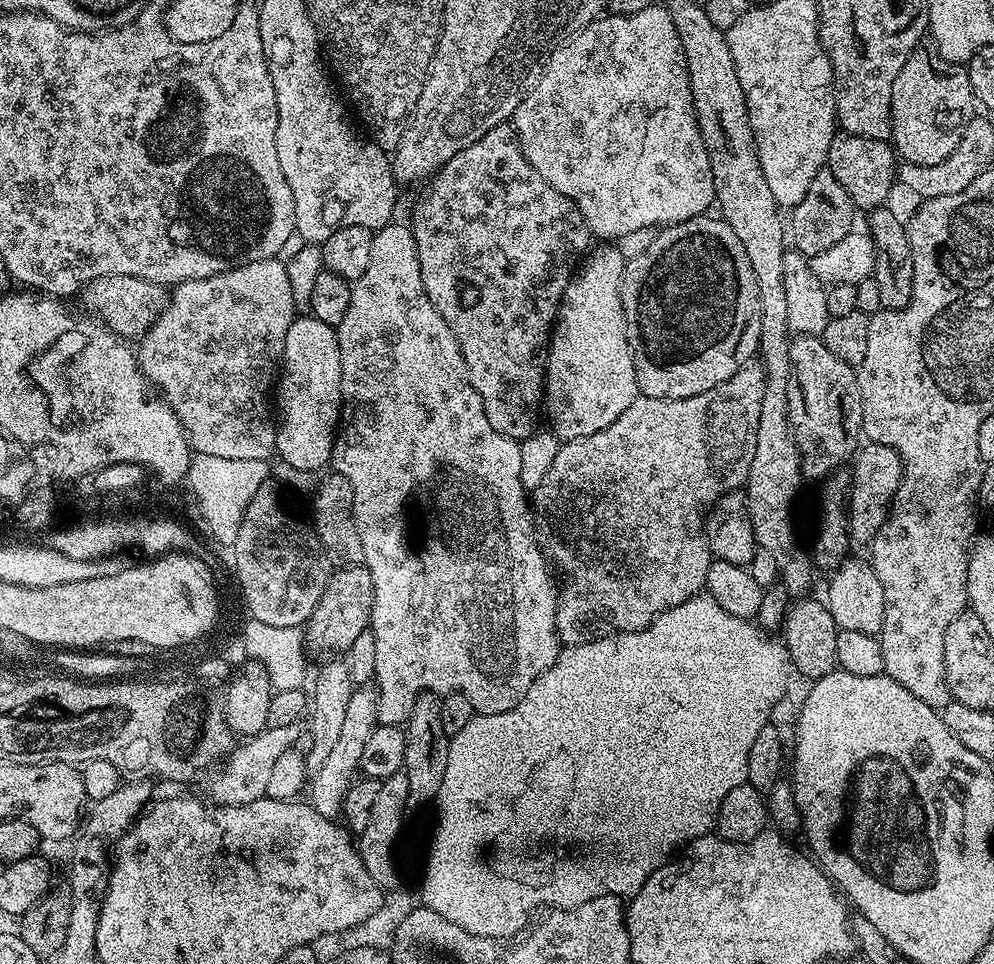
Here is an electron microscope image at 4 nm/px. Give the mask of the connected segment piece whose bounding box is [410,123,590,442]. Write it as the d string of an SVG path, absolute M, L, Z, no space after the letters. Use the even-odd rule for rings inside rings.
M511 123L499 124L494 130L478 138L478 142L466 146L466 150L454 154L454 158L450 158L450 162L446 162L439 172L431 177L428 186L428 193L417 202L416 209L412 212L412 220L410 219L414 242L418 248L418 262L422 270L422 286L430 302L446 322L446 326L450 326L458 342L460 353L466 362L468 380L482 398L482 406L486 410L486 418L490 418L490 426L494 426L498 434L506 434L511 440L519 442L537 431L536 419L539 416L541 419L544 399L544 370L548 367L548 358L532 358L532 324L555 325L556 311L560 309L560 299L564 297L566 286L572 281L582 257L590 248L588 223L573 200L566 198L558 190L554 190L554 186L547 184L542 174L538 174L538 170L530 166L530 162L522 154L520 144L516 141L516 134Z

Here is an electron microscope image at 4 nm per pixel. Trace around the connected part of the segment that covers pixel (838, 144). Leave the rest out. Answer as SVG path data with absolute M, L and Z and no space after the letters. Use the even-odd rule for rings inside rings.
M837 134L830 142L826 168L834 174L834 178L838 178L838 182L842 182L853 205L860 210L887 205L892 187L898 184L898 157L893 145L887 140Z

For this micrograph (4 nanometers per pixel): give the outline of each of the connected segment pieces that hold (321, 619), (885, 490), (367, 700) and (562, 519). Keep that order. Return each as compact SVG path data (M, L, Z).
M340 566L332 573L317 606L303 625L304 646L313 656L332 658L344 654L358 638L358 634L370 628L374 606L374 582L363 566Z
M871 442L856 449L850 464L851 496L848 499L848 520L851 539L858 545L871 545L872 539L880 535L882 526L888 521L890 505L904 473L904 463L890 446Z
M359 687L353 689L350 696L349 705L346 706L345 722L341 727L341 737L337 739L337 743L334 746L333 753L329 753L329 757L326 758L326 762L316 773L313 773L310 782L310 792L312 788L312 794L309 798L312 808L318 810L320 814L328 819L335 819L343 809L344 796L355 779L356 771L361 767L363 763L365 748L367 742L370 740L370 734L378 726L377 718L377 704L376 694L373 689L369 687Z
M745 366L738 370L738 374L734 374L734 378L730 378L726 382L722 382L722 386L718 386L714 390L706 390L706 394L694 394L694 398L682 398L675 400L674 398L650 398L649 396L637 395L634 402L630 402L630 406L626 406L626 410L622 410L622 414L618 414L618 418L614 418L614 422L610 422L610 426L606 426L606 430L598 430L598 434L590 434L583 436L577 440L565 440L560 445L558 454L554 454L554 458L548 467L548 473L545 474L544 480L537 488L531 489L530 507L532 515L536 522L536 537L538 538L538 546L544 551L544 558L553 569L556 568L564 575L564 589L560 588L556 598L556 634L560 637L561 645L571 646L573 644L587 644L589 640L598 640L601 636L611 636L617 632L637 632L646 626L650 626L656 621L666 610L670 610L674 606L678 606L682 602L686 602L692 596L701 595L704 583L706 582L706 574L709 566L712 565L714 559L710 546L708 545L708 534L706 531L706 517L714 504L721 503L725 499L727 492L732 492L741 487L748 479L748 471L750 470L750 462L754 458L754 438L758 438L758 414L762 414L762 394L764 393L764 370L763 367Z

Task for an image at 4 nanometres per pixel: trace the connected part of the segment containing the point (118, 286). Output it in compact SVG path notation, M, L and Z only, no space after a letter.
M106 274L106 278L94 278L85 284L78 300L115 336L125 342L132 342L148 333L152 323L160 317L166 303L166 288L165 285L155 284L146 278L134 278L130 274Z

